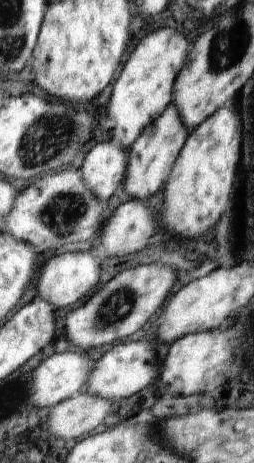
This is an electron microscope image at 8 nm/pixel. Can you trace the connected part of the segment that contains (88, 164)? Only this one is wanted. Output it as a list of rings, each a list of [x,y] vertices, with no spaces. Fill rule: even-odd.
[[[111,141],[101,142],[86,152],[78,171],[96,199],[107,201],[121,185],[127,162],[127,150]]]

